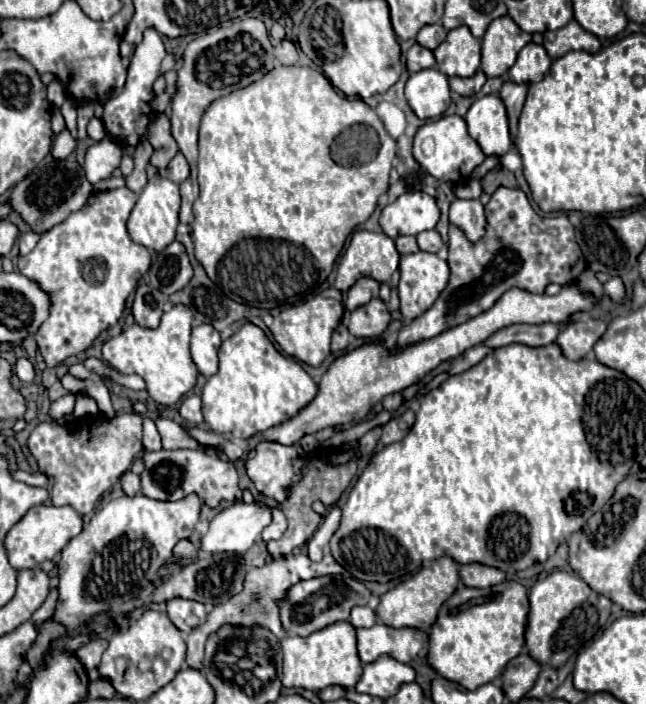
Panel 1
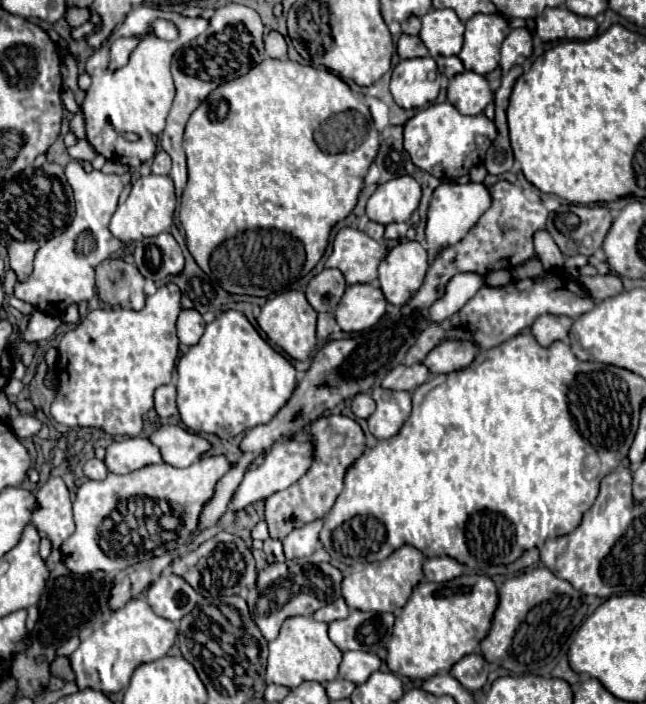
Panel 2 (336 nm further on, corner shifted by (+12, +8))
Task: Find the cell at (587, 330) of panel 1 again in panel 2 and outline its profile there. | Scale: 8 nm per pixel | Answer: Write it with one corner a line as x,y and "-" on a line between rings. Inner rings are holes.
544,314
544,316
536,318
530,332
538,340
540,346
550,346
556,340
566,340
570,326
572,326
572,318
568,318
568,316

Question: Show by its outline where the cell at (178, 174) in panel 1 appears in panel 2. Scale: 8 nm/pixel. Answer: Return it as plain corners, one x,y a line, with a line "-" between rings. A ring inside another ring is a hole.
158,150
152,162
152,174
168,174
170,172
170,156
164,150

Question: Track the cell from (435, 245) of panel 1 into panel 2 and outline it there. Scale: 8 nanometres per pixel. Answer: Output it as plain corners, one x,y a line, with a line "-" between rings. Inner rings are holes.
388,224
384,228
384,240
400,240
406,236
408,224

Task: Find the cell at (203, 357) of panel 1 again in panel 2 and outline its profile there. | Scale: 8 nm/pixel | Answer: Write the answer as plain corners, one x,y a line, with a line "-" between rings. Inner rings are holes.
182,310
178,316
178,322
176,322
176,330
178,330
178,338
182,344
186,344
186,346
196,344
204,332
204,320
202,320
200,312

